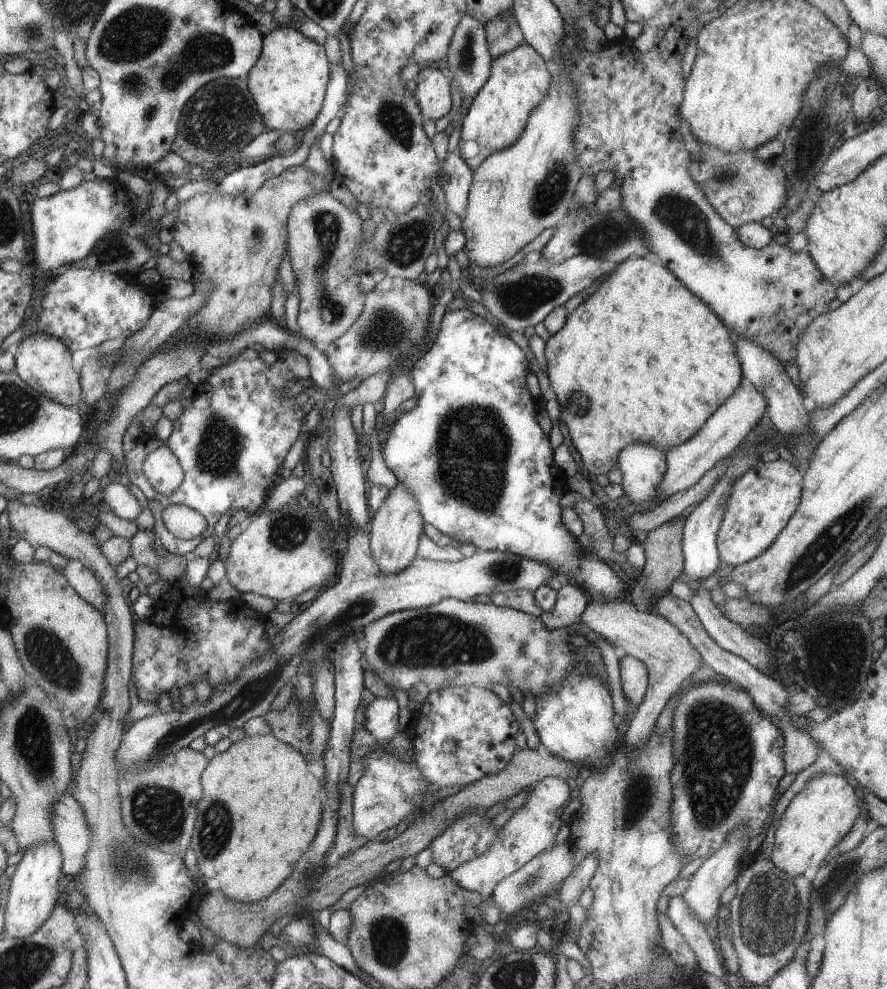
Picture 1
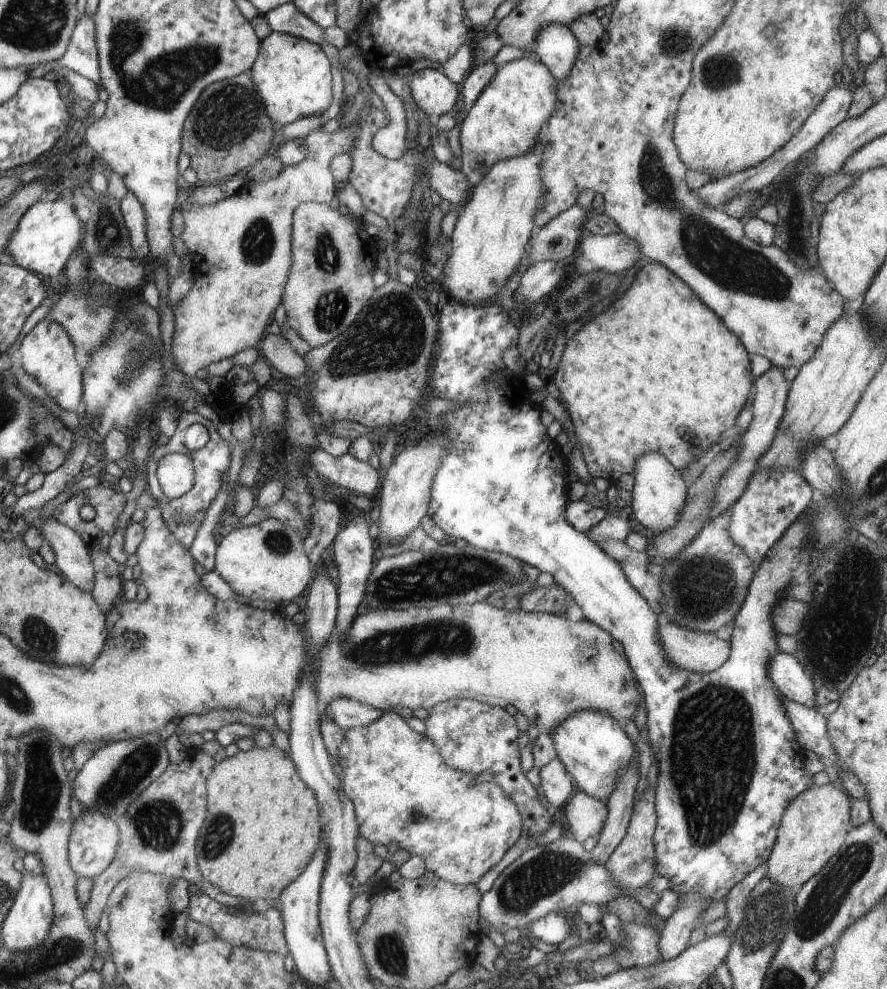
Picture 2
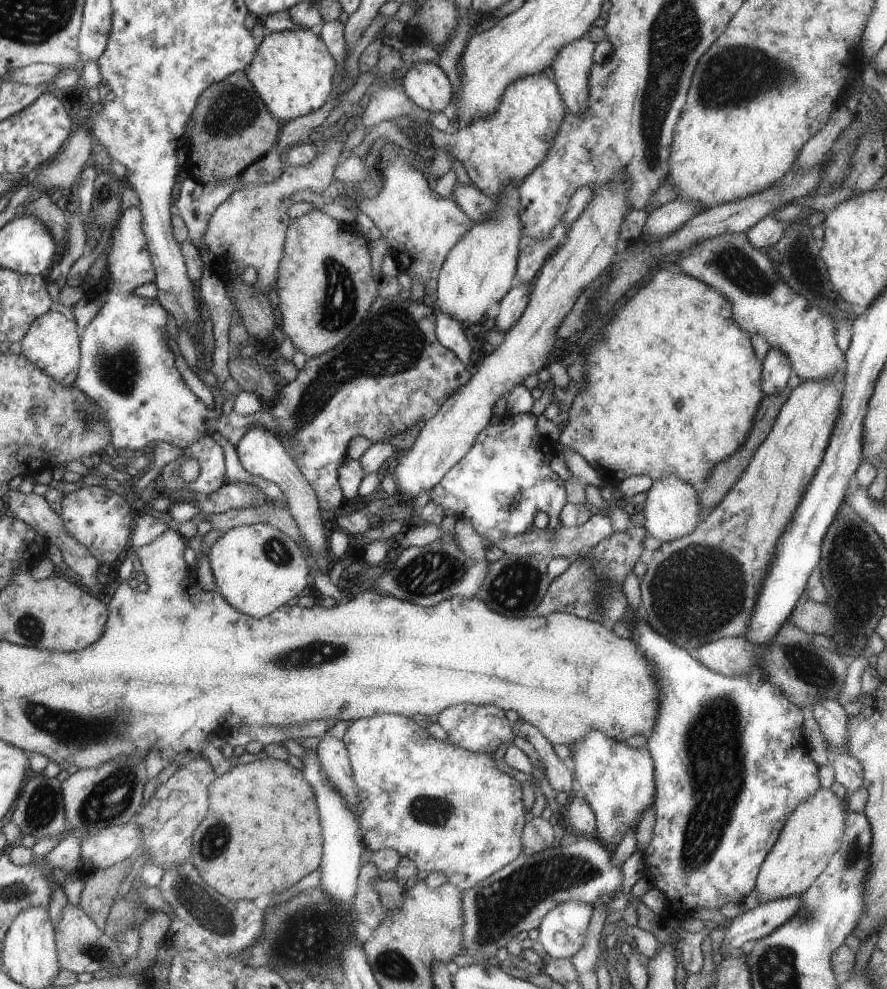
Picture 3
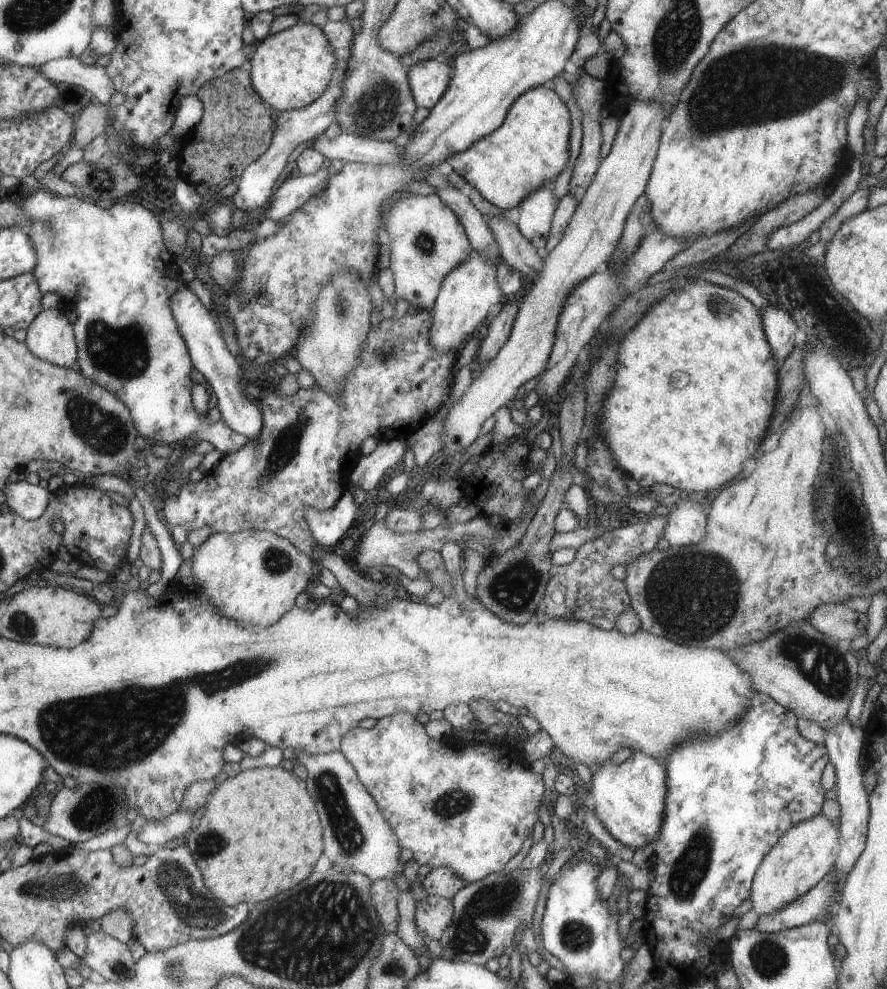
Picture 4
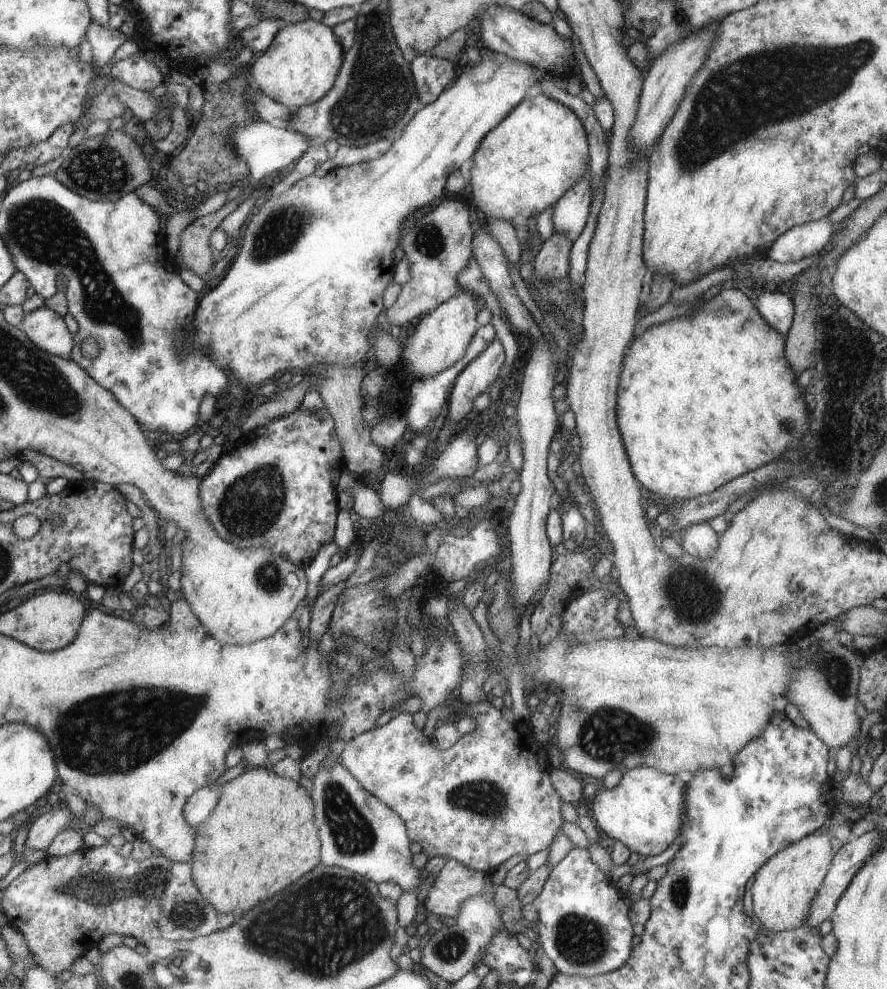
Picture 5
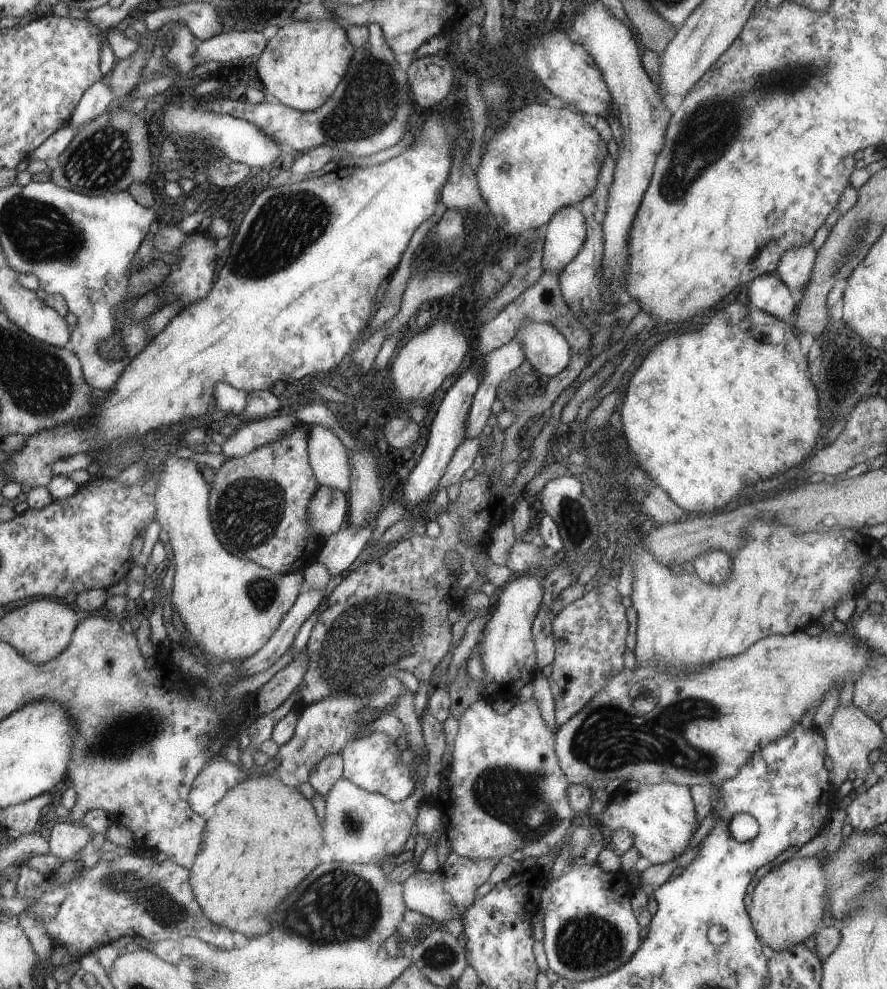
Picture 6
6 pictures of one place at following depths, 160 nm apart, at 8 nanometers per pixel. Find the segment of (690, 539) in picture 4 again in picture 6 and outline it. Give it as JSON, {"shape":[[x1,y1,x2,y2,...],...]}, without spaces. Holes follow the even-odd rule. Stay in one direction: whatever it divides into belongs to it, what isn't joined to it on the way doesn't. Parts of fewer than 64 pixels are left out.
{"shape":[[712,550,698,556,692,561,692,566,696,569,698,579,704,583,720,585,728,581,733,568,731,560,723,551]]}

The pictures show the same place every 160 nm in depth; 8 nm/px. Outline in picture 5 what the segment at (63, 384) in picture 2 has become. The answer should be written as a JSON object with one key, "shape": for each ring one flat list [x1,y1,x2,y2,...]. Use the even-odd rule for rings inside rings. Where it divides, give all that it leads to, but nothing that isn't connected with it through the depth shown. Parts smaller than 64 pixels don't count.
{"shape":[[43,306,25,314,21,329,37,347,50,354,68,357,75,346,72,334,68,332,64,318,50,308]]}

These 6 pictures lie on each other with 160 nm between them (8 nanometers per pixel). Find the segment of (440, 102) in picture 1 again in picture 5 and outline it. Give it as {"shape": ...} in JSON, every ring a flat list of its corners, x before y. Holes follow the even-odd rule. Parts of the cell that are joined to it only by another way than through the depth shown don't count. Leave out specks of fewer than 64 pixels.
{"shape":[[418,55,410,61,411,74,421,103,434,102,454,82,456,70,448,59,434,55]]}

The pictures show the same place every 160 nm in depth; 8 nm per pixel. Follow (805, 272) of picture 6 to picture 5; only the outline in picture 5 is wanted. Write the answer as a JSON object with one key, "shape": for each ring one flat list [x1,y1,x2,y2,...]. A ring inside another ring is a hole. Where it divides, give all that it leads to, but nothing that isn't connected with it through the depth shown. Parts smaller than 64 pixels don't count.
{"shape":[[828,217,805,225,793,226,776,239,765,256,786,264,818,255,830,242,834,231,835,226,830,224]]}

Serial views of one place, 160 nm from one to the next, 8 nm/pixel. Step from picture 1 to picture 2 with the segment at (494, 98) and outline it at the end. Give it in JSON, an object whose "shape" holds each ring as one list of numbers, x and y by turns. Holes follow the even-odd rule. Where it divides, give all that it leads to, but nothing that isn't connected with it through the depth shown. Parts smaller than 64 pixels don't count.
{"shape":[[525,54,524,57,509,61,499,68,476,102,467,108,464,120,458,124,463,162,461,171,473,185,477,185,498,161,520,157,532,151,541,134,542,127,550,120,555,111,558,82,542,61,532,60,528,57]]}

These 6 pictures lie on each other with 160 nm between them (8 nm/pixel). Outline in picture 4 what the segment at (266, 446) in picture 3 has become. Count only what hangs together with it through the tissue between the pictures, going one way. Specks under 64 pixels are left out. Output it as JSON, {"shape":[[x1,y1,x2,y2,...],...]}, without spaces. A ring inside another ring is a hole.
{"shape":[[183,286,171,298,171,309,174,311,176,322,179,323,179,330,187,341,188,350,191,350,196,370,204,375,216,395,213,405,218,407,221,420,232,430,246,436,248,441,259,441,262,437,263,414,259,406,245,395,242,363,227,346,219,319,214,316,214,312,206,314,206,308,198,300,198,296,190,290,184,290]]}

